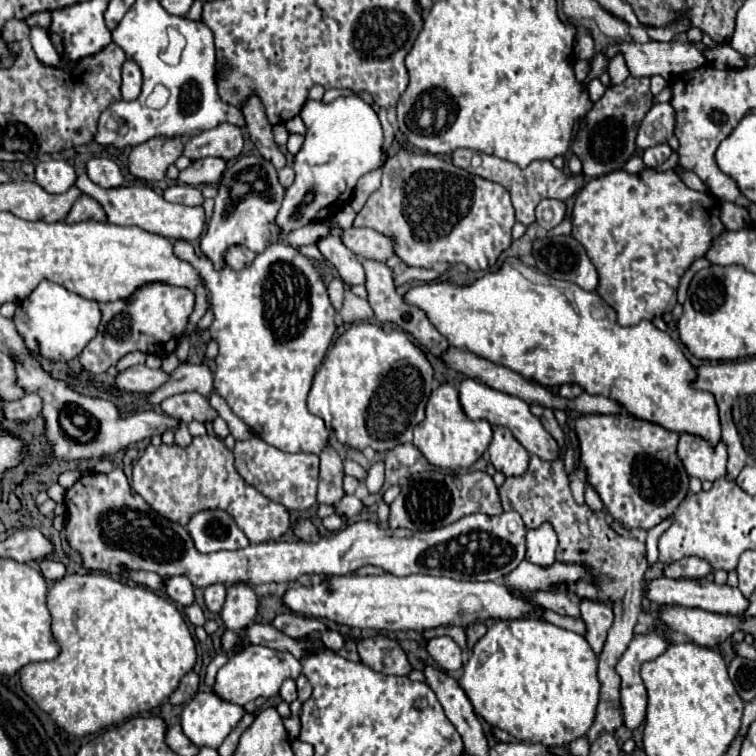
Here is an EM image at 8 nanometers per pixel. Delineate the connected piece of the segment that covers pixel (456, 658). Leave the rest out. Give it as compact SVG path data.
M450 636L430 638L428 644L426 644L426 650L434 658L434 662L446 672L456 672L464 664L462 648Z

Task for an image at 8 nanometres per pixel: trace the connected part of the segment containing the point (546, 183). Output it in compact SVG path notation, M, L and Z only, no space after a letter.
M458 148L454 154L452 154L452 162L454 166L458 168L464 168L472 174L478 174L486 180L492 180L492 182L498 182L502 184L510 196L512 196L512 204L514 204L514 212L516 212L516 220L522 222L524 226L530 226L536 218L534 218L534 208L540 200L544 198L558 198L558 200L568 200L572 194L576 194L582 184L584 184L584 174L564 174L564 170L558 170L552 166L550 160L534 160L532 164L528 164L526 168L518 168L516 164L508 162L508 160L500 160L496 156L488 156L488 154L480 154L482 158L482 164L478 168L472 166L472 158L474 158L474 150L468 150L468 148Z

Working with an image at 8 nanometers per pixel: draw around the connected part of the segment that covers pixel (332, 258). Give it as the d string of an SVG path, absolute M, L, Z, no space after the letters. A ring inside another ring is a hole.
M332 218L322 220L322 222L332 228L332 232L330 232L328 236L322 236L322 238L316 242L318 250L322 252L322 256L324 256L330 264L334 264L334 266L338 268L338 272L340 272L340 276L342 276L342 280L344 280L346 284L350 284L350 286L354 286L354 284L364 284L364 280L366 280L364 268L362 268L362 264L358 262L356 254L352 254L352 252L342 244L340 234L336 234L336 222L334 222Z

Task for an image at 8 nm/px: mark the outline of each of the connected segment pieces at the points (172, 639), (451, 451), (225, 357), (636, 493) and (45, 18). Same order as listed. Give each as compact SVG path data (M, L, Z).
M98 571L70 574L48 590L48 610L60 654L48 662L26 664L18 674L22 690L72 736L94 734L160 706L178 688L180 678L196 664L196 646L184 616L170 600L148 588L124 584Z
M450 384L438 386L426 404L426 418L414 428L414 446L424 454L424 458L438 468L460 470L470 468L488 448L492 440L492 426L486 420L468 420L460 400L458 390Z
M176 240L172 246L180 260L186 260L198 270L198 274L206 280L206 288L210 292L210 304L216 316L210 326L210 334L218 340L220 346L220 352L216 356L212 392L222 396L230 410L240 420L244 420L258 438L272 444L274 448L280 448L284 452L318 454L328 444L328 432L324 420L308 412L306 396L310 392L316 368L322 364L336 332L336 312L330 304L326 286L312 262L298 254L290 244L270 244L244 270L236 272L230 266L224 266L220 272L216 272L206 258L198 258L194 254L190 242Z
M584 414L576 418L574 430L580 442L580 466L586 470L586 482L598 492L606 512L624 528L650 530L666 516L670 516L686 498L688 474L684 472L684 464L680 464L680 458L676 456L676 444L680 438L678 432L670 432L660 424L640 420L630 414Z
M38 12L38 14L32 14L28 20L26 20L28 28L34 28L34 26L40 26L44 30L48 30L48 24L52 24L52 16L50 12Z

